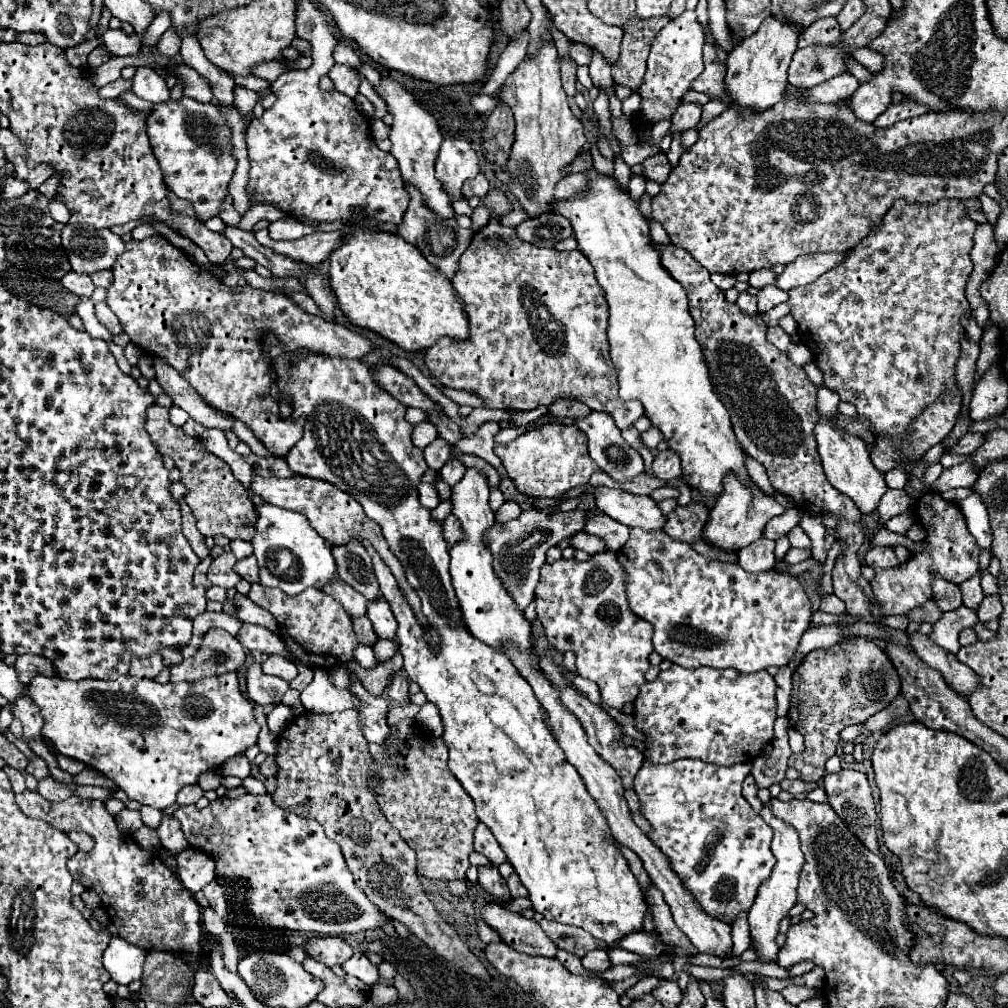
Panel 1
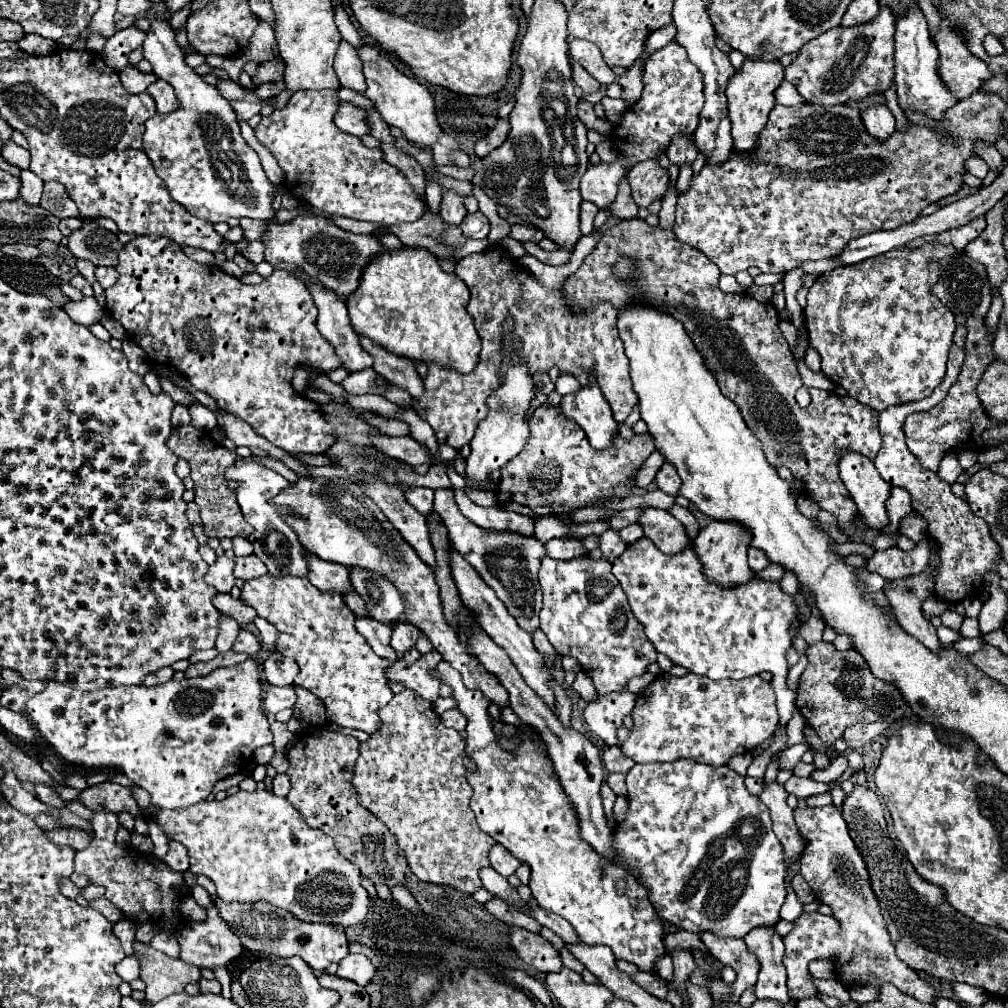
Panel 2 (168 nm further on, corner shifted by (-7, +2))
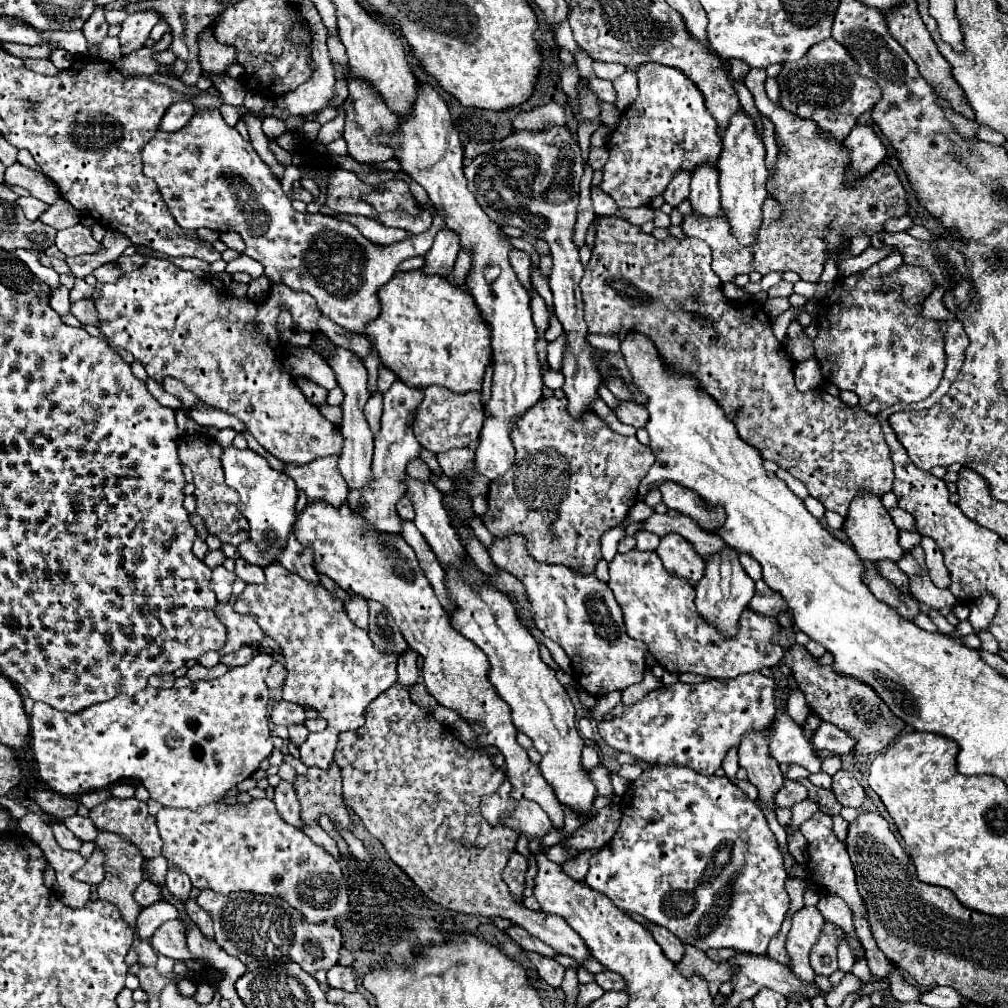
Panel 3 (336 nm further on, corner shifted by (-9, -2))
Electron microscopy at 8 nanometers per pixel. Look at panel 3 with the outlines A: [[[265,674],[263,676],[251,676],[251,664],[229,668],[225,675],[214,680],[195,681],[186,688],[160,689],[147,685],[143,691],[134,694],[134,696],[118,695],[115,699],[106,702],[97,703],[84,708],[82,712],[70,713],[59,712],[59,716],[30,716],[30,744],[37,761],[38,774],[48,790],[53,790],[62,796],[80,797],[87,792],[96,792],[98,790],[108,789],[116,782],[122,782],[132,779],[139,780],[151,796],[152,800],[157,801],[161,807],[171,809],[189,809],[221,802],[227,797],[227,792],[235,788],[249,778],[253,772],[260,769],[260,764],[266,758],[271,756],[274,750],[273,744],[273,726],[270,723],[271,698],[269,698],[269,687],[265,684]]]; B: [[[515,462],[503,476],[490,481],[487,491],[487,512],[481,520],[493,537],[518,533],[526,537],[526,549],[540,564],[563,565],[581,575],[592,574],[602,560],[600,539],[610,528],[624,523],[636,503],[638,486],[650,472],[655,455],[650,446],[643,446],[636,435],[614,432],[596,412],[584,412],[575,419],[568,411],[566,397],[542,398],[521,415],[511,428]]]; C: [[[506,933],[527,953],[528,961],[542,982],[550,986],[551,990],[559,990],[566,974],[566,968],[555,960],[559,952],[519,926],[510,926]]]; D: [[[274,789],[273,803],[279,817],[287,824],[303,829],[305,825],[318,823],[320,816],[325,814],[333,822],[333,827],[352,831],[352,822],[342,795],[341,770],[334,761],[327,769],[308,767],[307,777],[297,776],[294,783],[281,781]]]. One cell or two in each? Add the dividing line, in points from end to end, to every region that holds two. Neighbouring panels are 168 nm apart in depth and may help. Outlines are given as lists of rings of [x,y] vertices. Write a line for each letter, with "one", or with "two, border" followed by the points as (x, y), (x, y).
A: one
B: one
C: two, border (527, 953), (535, 951), (554, 959)
D: two, border (293, 783), (292, 786), (299, 802), (300, 817), (306, 824)

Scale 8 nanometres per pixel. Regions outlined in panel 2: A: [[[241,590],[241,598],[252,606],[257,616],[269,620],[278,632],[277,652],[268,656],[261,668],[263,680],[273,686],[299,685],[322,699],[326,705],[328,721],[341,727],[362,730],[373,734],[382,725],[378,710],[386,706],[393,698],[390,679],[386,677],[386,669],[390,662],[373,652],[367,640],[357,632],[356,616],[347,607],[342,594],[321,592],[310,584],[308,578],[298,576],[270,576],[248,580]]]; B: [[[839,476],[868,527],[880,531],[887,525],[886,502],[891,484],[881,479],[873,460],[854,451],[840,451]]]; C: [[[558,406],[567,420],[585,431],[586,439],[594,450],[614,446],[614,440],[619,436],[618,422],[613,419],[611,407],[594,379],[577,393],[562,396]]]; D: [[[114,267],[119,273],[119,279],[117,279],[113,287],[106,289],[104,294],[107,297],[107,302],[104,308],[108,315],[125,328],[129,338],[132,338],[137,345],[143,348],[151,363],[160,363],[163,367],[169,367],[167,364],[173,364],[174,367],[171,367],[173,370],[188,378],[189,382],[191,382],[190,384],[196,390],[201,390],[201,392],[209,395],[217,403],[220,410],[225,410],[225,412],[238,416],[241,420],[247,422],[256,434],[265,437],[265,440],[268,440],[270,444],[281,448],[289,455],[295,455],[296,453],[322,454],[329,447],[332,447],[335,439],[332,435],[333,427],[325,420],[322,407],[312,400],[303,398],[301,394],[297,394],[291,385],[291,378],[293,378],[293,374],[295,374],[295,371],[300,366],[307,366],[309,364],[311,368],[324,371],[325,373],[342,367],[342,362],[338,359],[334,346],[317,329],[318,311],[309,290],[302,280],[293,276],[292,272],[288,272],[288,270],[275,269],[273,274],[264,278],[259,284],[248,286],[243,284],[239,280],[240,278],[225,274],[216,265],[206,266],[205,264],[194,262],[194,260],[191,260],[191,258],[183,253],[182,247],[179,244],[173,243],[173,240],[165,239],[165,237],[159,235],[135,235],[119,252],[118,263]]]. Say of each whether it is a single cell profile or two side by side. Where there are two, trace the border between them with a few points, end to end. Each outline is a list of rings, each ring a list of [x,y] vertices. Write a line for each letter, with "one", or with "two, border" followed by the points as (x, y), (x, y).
A: two, border (277, 652), (279, 651), (288, 656), (297, 665), (299, 670), (294, 677), (294, 684)
B: one
C: one
D: one

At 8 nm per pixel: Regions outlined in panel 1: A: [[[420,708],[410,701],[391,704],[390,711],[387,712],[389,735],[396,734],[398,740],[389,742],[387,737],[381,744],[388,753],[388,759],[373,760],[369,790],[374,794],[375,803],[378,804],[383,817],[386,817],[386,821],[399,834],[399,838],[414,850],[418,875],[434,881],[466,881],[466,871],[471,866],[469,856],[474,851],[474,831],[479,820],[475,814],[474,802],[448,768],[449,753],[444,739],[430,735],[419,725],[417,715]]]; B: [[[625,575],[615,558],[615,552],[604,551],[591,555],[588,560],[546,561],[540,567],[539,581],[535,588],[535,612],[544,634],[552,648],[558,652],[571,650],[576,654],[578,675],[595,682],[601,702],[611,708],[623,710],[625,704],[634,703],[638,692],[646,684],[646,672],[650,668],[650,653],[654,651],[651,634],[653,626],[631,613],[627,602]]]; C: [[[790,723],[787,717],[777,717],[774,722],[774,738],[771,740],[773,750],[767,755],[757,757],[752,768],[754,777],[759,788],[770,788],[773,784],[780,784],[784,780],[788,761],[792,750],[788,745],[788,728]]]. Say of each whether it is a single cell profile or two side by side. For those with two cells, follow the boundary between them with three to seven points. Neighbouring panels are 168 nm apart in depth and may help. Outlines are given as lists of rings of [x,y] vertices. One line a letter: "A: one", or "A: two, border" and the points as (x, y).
A: one
B: one
C: one

